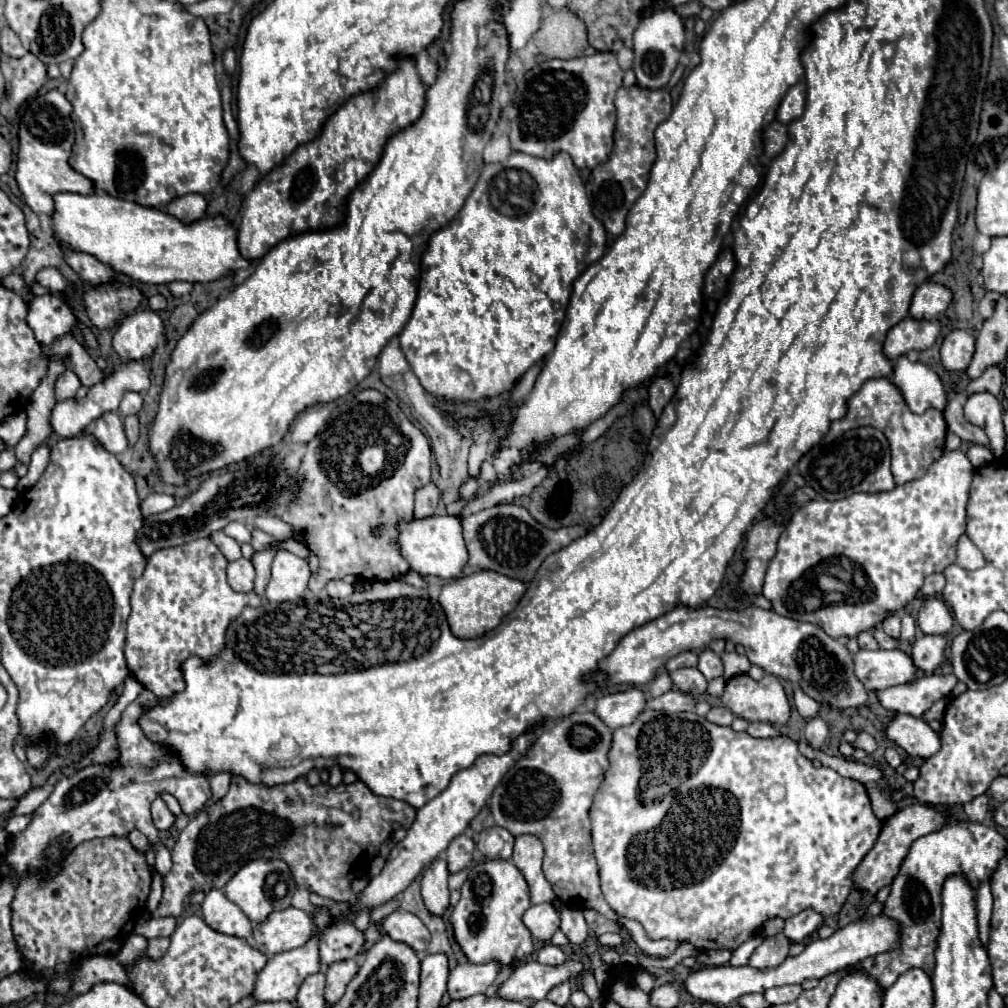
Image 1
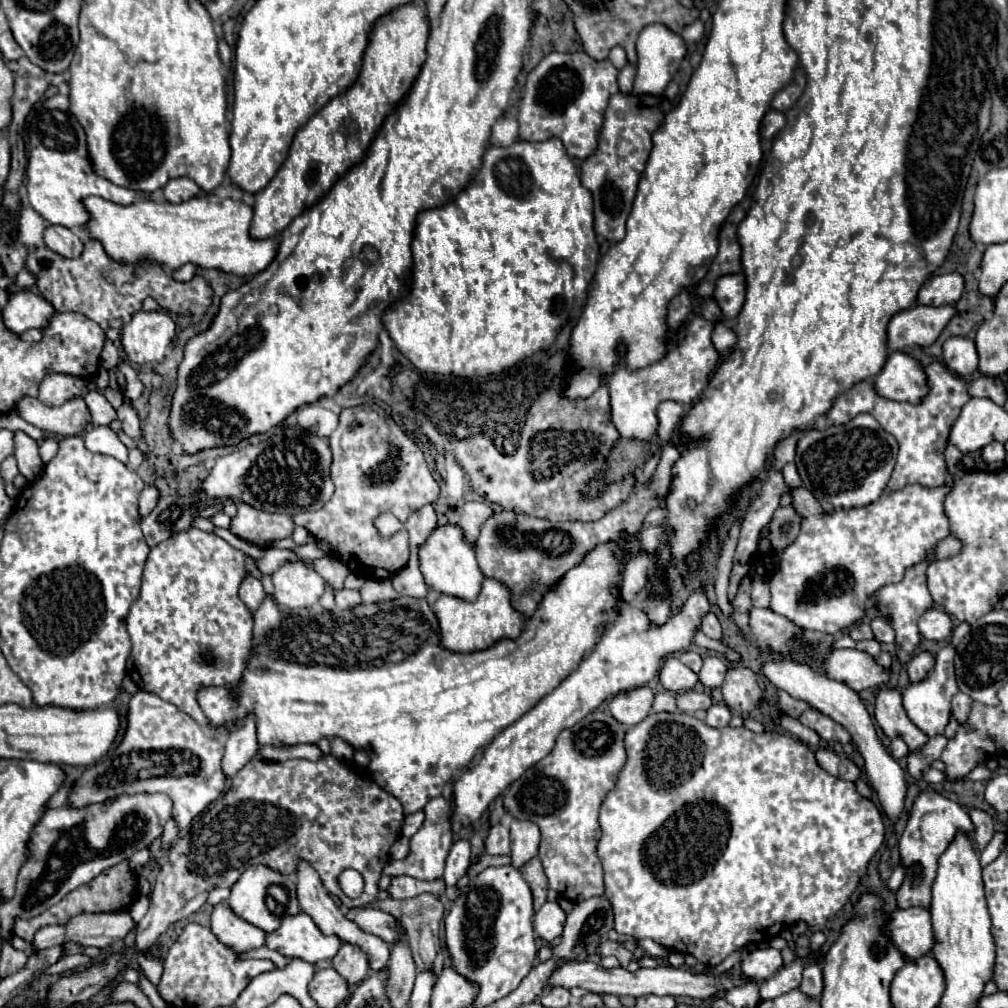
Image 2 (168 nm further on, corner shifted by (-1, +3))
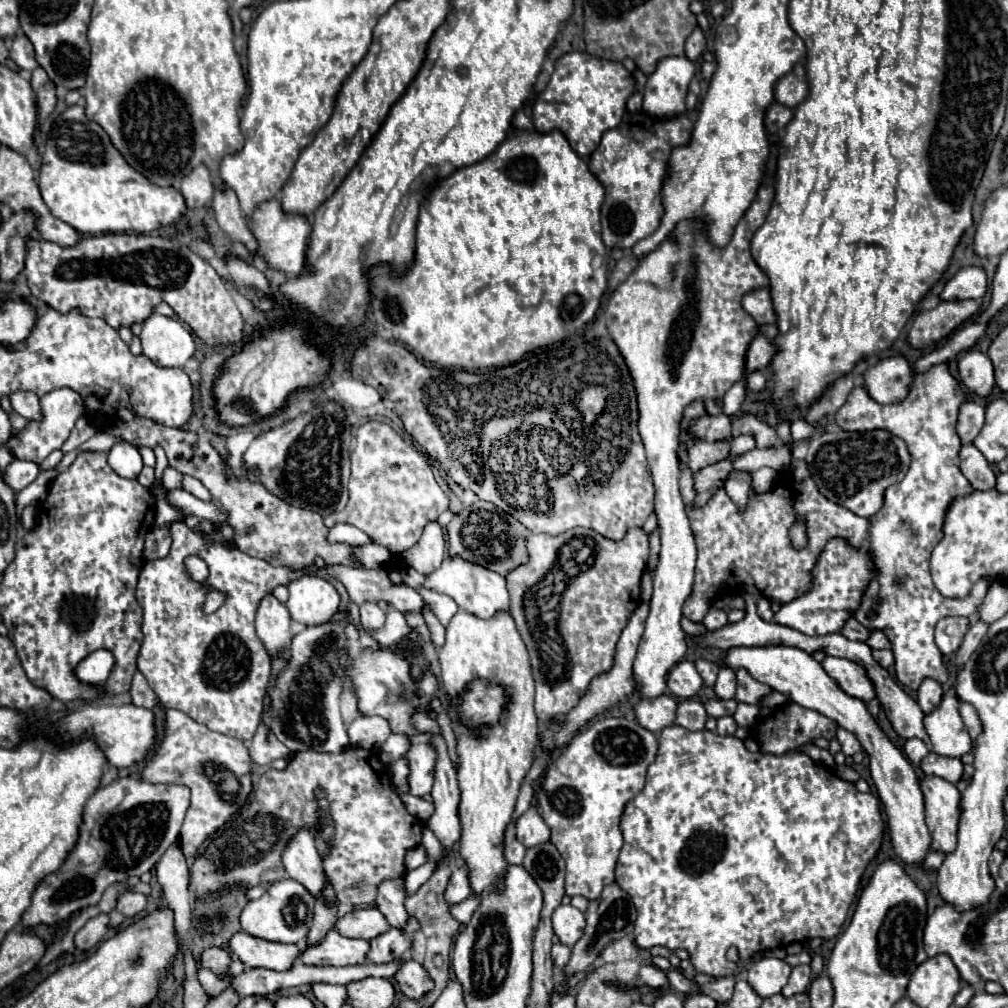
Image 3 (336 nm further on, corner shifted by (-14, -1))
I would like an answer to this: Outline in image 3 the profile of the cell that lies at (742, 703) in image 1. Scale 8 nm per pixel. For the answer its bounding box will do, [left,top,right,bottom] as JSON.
[736,668,772,704]

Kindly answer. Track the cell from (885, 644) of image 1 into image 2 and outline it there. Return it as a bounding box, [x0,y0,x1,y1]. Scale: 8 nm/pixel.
[849,622,873,642]

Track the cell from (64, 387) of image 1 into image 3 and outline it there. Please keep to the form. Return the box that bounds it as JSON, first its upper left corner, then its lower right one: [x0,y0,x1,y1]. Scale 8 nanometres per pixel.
[6,388,82,464]

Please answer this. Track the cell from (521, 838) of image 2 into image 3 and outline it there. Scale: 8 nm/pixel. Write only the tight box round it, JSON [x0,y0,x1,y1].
[516,808,550,848]

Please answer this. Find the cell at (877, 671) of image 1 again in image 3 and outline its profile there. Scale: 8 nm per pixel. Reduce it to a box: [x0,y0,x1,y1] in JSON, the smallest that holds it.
[822,656,876,702]

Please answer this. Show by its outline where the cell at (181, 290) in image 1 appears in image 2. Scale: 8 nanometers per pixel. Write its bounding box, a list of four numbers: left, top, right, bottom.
[173,264,195,282]

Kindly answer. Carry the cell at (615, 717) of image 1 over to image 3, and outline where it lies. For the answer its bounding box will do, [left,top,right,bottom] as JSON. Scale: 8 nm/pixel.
[634,694,676,732]

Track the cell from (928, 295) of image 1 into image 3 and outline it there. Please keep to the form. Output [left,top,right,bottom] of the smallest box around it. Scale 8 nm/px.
[942,268,986,300]

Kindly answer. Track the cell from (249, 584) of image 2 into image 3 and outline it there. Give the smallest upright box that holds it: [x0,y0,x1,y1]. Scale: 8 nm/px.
[256,594,292,656]

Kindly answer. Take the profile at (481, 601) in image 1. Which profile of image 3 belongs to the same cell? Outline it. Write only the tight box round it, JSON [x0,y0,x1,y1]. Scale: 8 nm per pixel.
[438,610,538,894]

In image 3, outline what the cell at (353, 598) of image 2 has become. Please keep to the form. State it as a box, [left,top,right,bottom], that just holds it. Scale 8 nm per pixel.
[360,602,384,628]

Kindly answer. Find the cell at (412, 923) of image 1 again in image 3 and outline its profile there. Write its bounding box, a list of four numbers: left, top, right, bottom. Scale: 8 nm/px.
[336,908,388,940]

